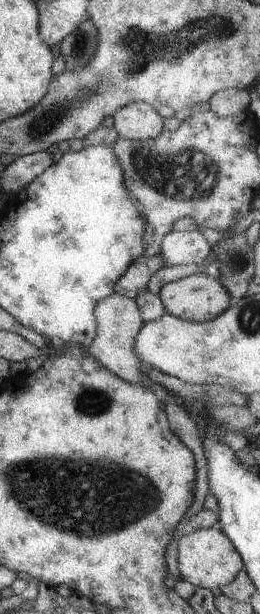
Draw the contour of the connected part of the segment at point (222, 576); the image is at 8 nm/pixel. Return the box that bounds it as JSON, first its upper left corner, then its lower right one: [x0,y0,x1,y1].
[176,527,243,590]

